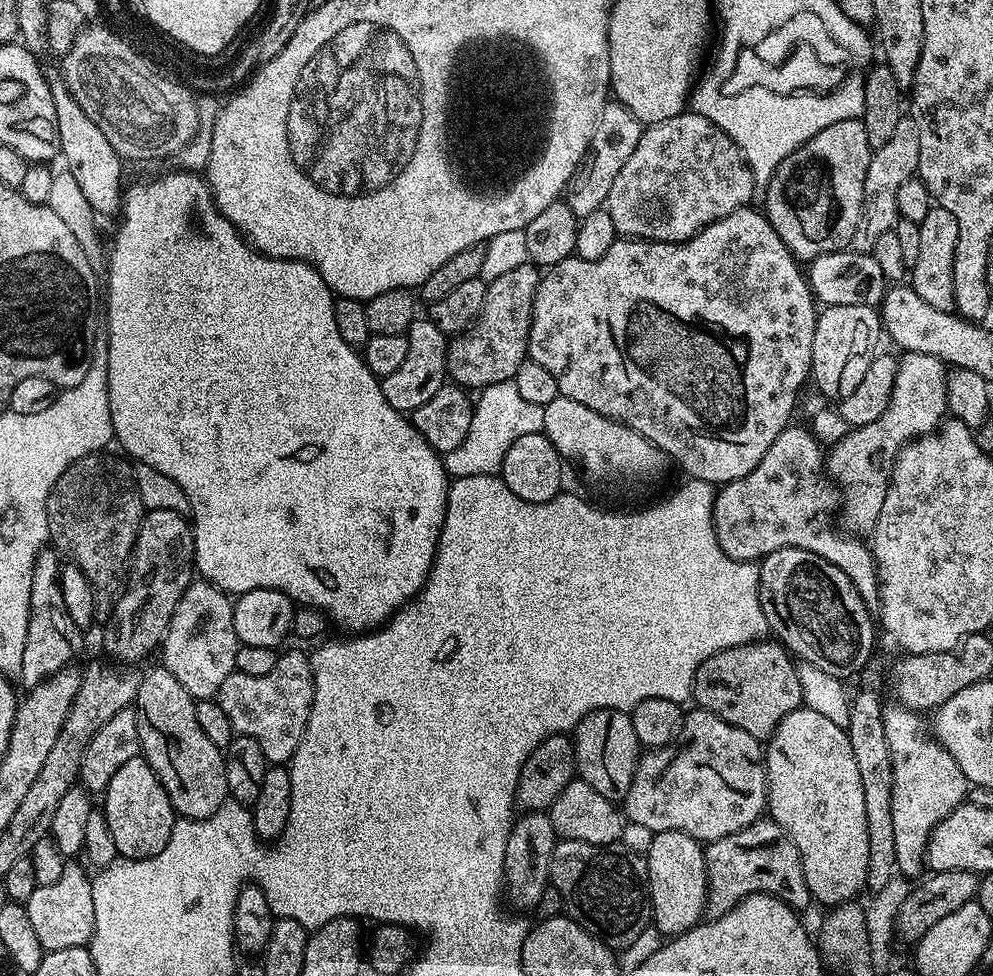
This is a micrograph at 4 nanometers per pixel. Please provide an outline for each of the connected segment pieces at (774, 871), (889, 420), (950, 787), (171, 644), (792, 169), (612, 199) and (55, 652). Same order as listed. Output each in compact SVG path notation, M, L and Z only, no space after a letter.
M771 818L755 820L750 826L738 830L726 838L711 841L704 848L704 865L708 871L708 902L706 905L708 920L722 918L735 904L742 902L747 896L753 896L759 892L767 896L777 896L779 900L786 902L791 908L797 910L803 910L807 904L810 904L798 846L794 846L792 839Z
M904 352L901 357L897 359L893 371L891 400L886 410L874 422L860 428L863 432L872 432L872 440L888 448L888 452L880 452L880 468L876 468L876 472L880 472L880 496L888 493L892 468L901 449L912 439L931 435L948 412L948 370L944 362L936 356L917 352Z
M903 706L885 707L882 726L886 726L886 746L890 746L890 762L894 782L892 783L892 813L894 814L894 854L896 870L902 877L921 875L920 867L925 867L924 851L932 831L965 803L970 785L964 772L954 762L954 758L924 729L913 709Z
M193 583L182 594L162 641L163 667L170 670L196 700L215 697L222 682L233 671L238 644L231 607L223 608L220 604L204 600L205 585L199 583Z
M848 120L834 122L834 126L826 126L826 130L818 130L818 134L814 134L814 138L810 138L806 143L800 145L799 148L793 150L792 153L776 167L776 172L768 179L766 185L766 191L768 191L768 193L764 196L764 205L762 205L762 208L767 215L768 221L774 226L778 238L782 238L782 242L790 249L797 261L811 262L817 260L820 256L825 256L828 252L838 252L847 249L849 245L851 245L852 239L854 238L854 230L858 230L858 218L860 217L862 202L864 201L866 170L870 166L872 154L873 149L867 144L866 130L864 129L862 120Z
M685 110L669 120L647 125L641 131L638 146L634 146L634 154L630 154L626 166L618 170L614 186L610 186L606 207L610 219L614 221L617 237L679 244L715 220L745 207L751 201L748 199L752 196L752 188L752 172L739 146L700 112Z
M52 550L40 552L34 562L34 578L30 582L26 650L22 650L22 670L18 674L18 680L21 680L28 690L44 683L57 672L63 672L80 648L81 629L76 628L74 622L70 622L70 614L66 614L66 602L62 602L61 567L61 557Z

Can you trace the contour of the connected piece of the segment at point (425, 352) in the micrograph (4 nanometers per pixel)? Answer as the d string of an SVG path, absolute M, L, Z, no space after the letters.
M417 318L407 330L408 349L406 358L402 362L399 370L394 370L394 374L383 377L380 380L382 394L386 394L386 402L394 406L394 410L411 414L422 406L422 402L430 402L434 394L449 379L448 375L448 346L449 337L444 335L434 322L427 318Z

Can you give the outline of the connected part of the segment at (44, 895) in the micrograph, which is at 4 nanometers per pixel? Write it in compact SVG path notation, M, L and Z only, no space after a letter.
M68 862L64 869L57 874L56 880L49 884L41 883L30 894L26 902L30 926L34 928L34 934L38 936L38 942L44 947L45 952L54 950L66 950L67 948L82 948L91 941L94 930L94 894L92 893L92 880L76 862Z

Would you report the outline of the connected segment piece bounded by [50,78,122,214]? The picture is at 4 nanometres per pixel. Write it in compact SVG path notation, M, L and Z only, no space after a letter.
M56 78L51 81L52 98L54 100L54 110L56 111L56 121L58 122L58 138L60 146L59 155L64 156L67 171L71 172L76 180L78 191L86 198L86 202L92 208L93 213L116 212L122 208L122 187L120 188L120 164L122 158L106 142L102 130L86 118L78 102L70 94L70 90L65 86L63 79Z

